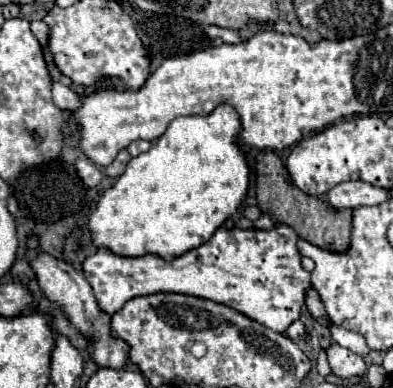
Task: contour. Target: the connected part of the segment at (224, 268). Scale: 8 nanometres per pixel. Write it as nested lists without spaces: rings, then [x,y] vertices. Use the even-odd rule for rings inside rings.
[[[275,225],[269,231],[217,229],[207,243],[173,261],[165,261],[157,255],[129,259],[99,249],[83,261],[83,271],[99,307],[109,315],[119,311],[125,301],[133,297],[169,291],[229,305],[257,323],[283,333],[299,319],[305,291],[311,287],[311,275],[301,267],[297,239],[297,233],[289,225]]]

